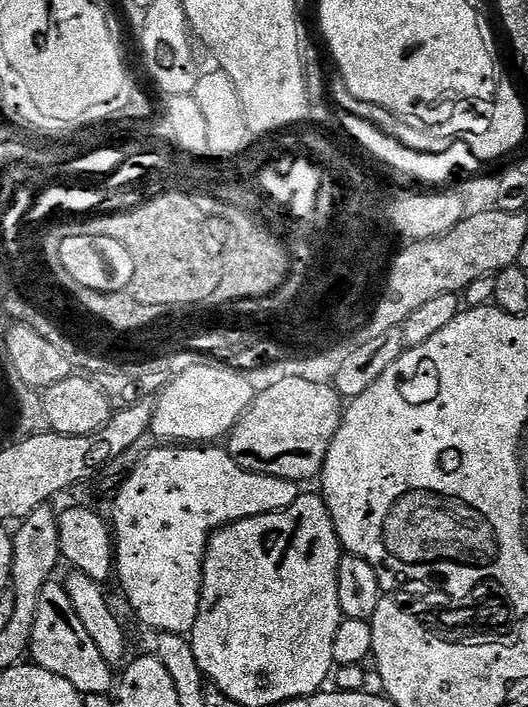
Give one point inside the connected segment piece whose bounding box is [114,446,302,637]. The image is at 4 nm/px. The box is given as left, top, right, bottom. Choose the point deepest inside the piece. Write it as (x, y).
(168, 507)

